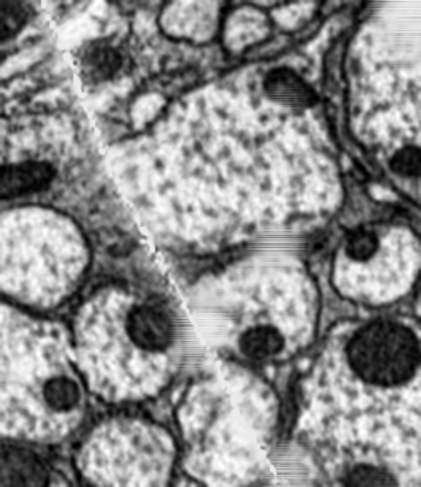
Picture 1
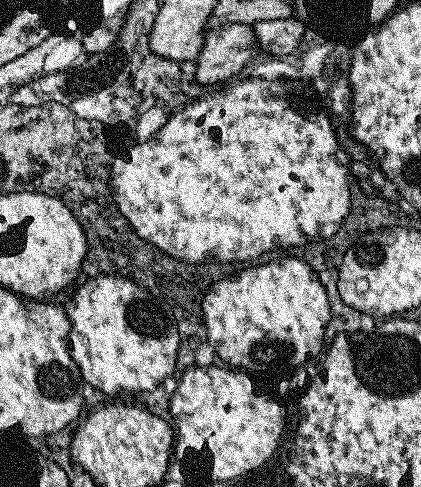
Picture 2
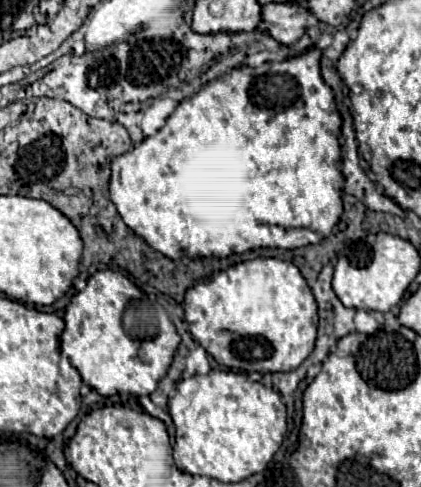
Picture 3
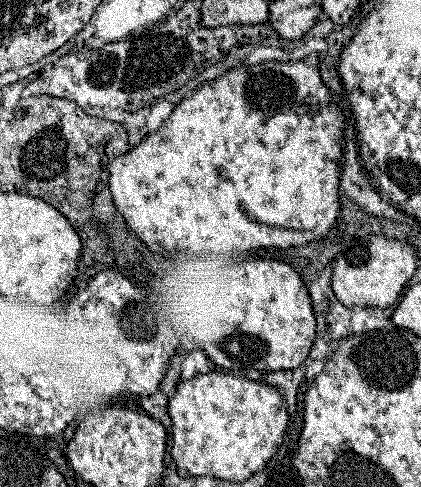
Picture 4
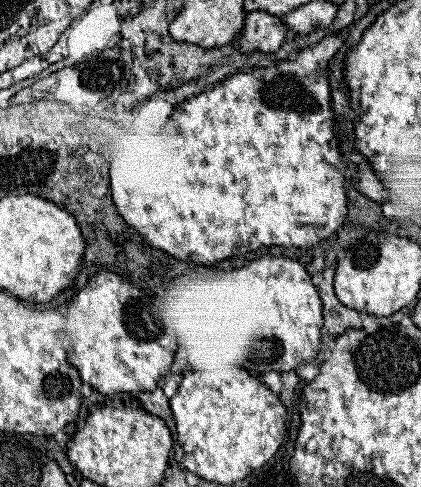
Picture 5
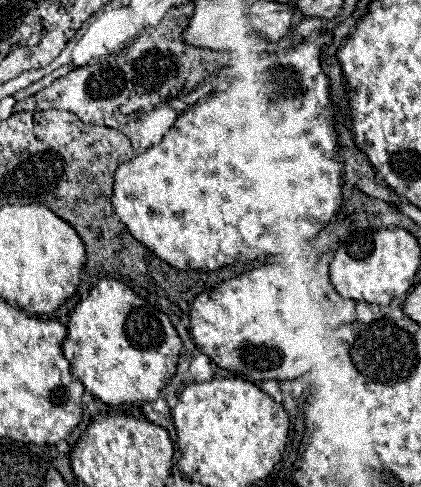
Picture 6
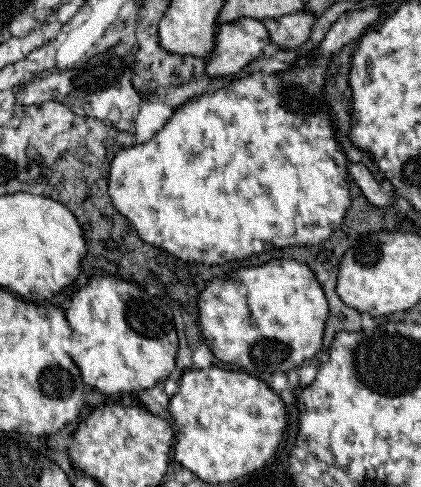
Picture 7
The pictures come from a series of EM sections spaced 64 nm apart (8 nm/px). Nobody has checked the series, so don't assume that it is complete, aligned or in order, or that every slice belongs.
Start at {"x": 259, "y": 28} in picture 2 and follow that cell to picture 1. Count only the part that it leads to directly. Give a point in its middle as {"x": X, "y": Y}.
{"x": 293, "y": 17}

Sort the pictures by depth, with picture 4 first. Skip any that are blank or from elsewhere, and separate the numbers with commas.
4, 3, 6, 5, 1, 7, 2

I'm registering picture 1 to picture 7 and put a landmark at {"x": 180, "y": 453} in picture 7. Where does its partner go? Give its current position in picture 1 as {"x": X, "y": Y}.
{"x": 185, "y": 463}

